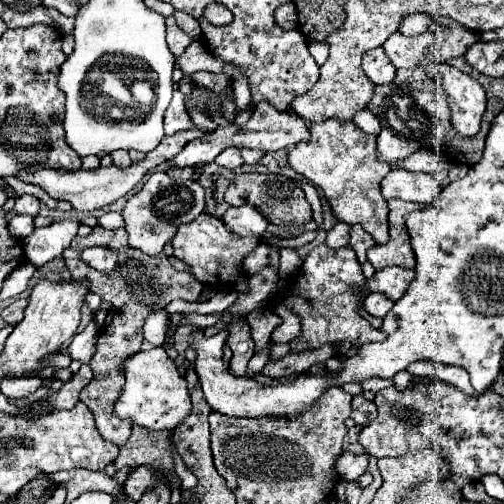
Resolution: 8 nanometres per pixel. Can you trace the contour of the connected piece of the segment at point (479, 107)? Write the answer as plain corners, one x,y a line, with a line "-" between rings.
440,64
436,80
448,96
456,132
474,136
480,130
480,120
486,110
486,92
482,84
448,64

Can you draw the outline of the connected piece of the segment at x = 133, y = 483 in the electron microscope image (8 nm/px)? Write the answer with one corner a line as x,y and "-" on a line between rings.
138,466
134,470
128,472
126,480
124,480
124,492
128,494
128,498
132,500
140,500
140,496
148,490
156,486
156,480
160,476
154,474
148,466

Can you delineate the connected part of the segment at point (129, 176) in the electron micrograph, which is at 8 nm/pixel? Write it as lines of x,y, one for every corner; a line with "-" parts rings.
194,126
186,132
176,132
174,136
164,136
160,146
152,152
148,152
144,156
144,160
140,162
134,162
132,166
126,166
126,168
118,168
118,166
100,166
96,170
76,170
76,172
66,172
66,170
38,170
38,172
32,172
32,174
26,174
26,172
20,172
20,180
26,180
30,184
36,184
36,186
42,186
52,198
56,200
68,200
76,210
82,210
82,212
90,212
90,210
96,210
96,208
102,208
114,200
118,200
120,196
126,196
140,180
144,174
148,174
152,168
156,168
158,164
162,164
164,160
170,160
172,156
176,156
184,146
186,142
194,140
194,138
200,138
200,136
206,136
208,132

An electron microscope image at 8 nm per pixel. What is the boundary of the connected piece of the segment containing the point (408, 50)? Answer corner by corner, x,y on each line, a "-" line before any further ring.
396,32
382,44
382,48
396,68
410,68
422,60
424,48
430,44
432,44
430,32
418,38
406,38
400,32

